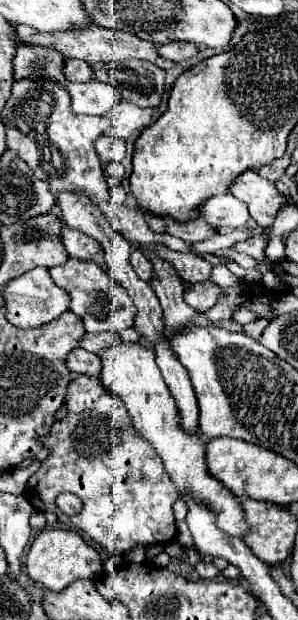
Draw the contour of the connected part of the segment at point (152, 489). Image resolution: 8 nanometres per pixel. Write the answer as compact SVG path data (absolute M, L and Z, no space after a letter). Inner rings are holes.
M74 376L68 386L66 406L68 406L68 414L64 416L64 420L54 422L50 434L42 440L42 444L50 448L52 454L48 456L48 460L42 462L40 470L28 480L28 488L24 492L28 502L40 512L52 510L62 524L86 532L112 556L128 554L138 544L152 546L152 544L166 544L174 540L176 522L172 514L172 504L178 500L176 486L172 484L170 476L164 472L162 460L156 454L156 450L144 438L140 438L140 434L136 434L128 418L128 412L124 408L124 402L116 394L104 390L98 378ZM62 492L72 492L82 500L82 510L76 516L66 516L56 506L54 500Z

